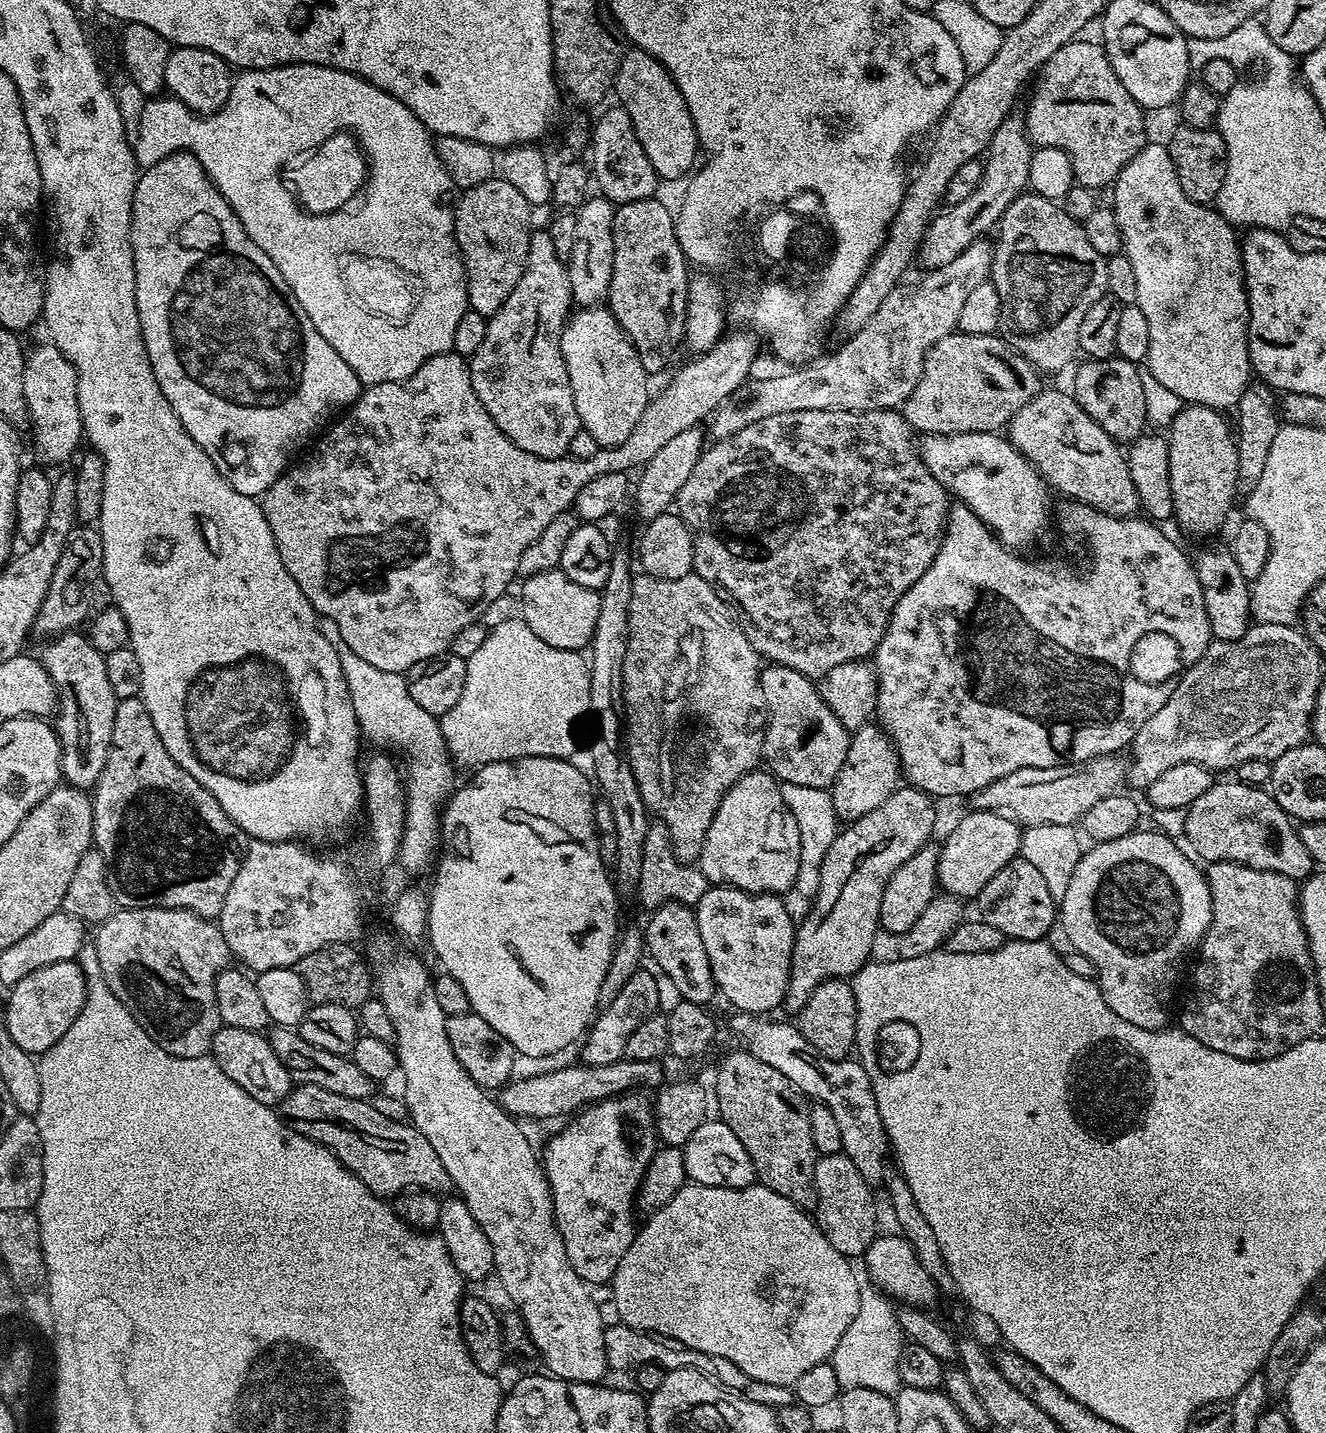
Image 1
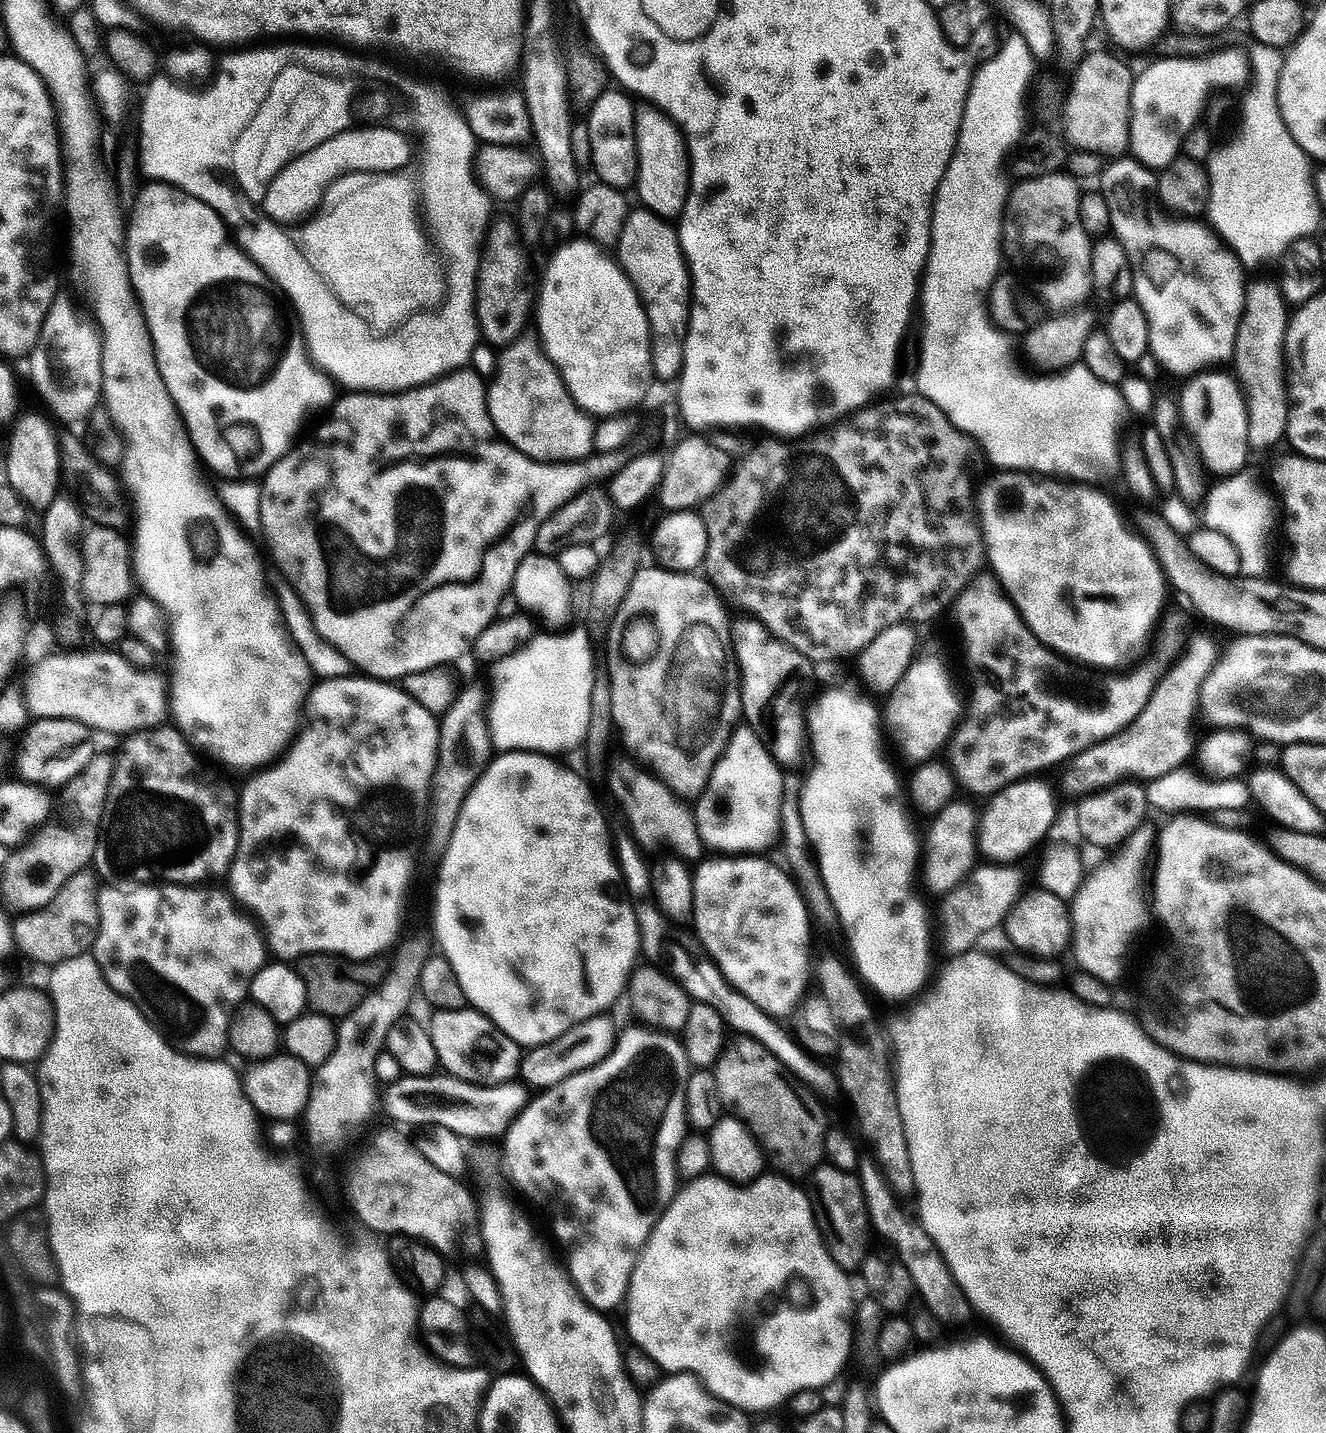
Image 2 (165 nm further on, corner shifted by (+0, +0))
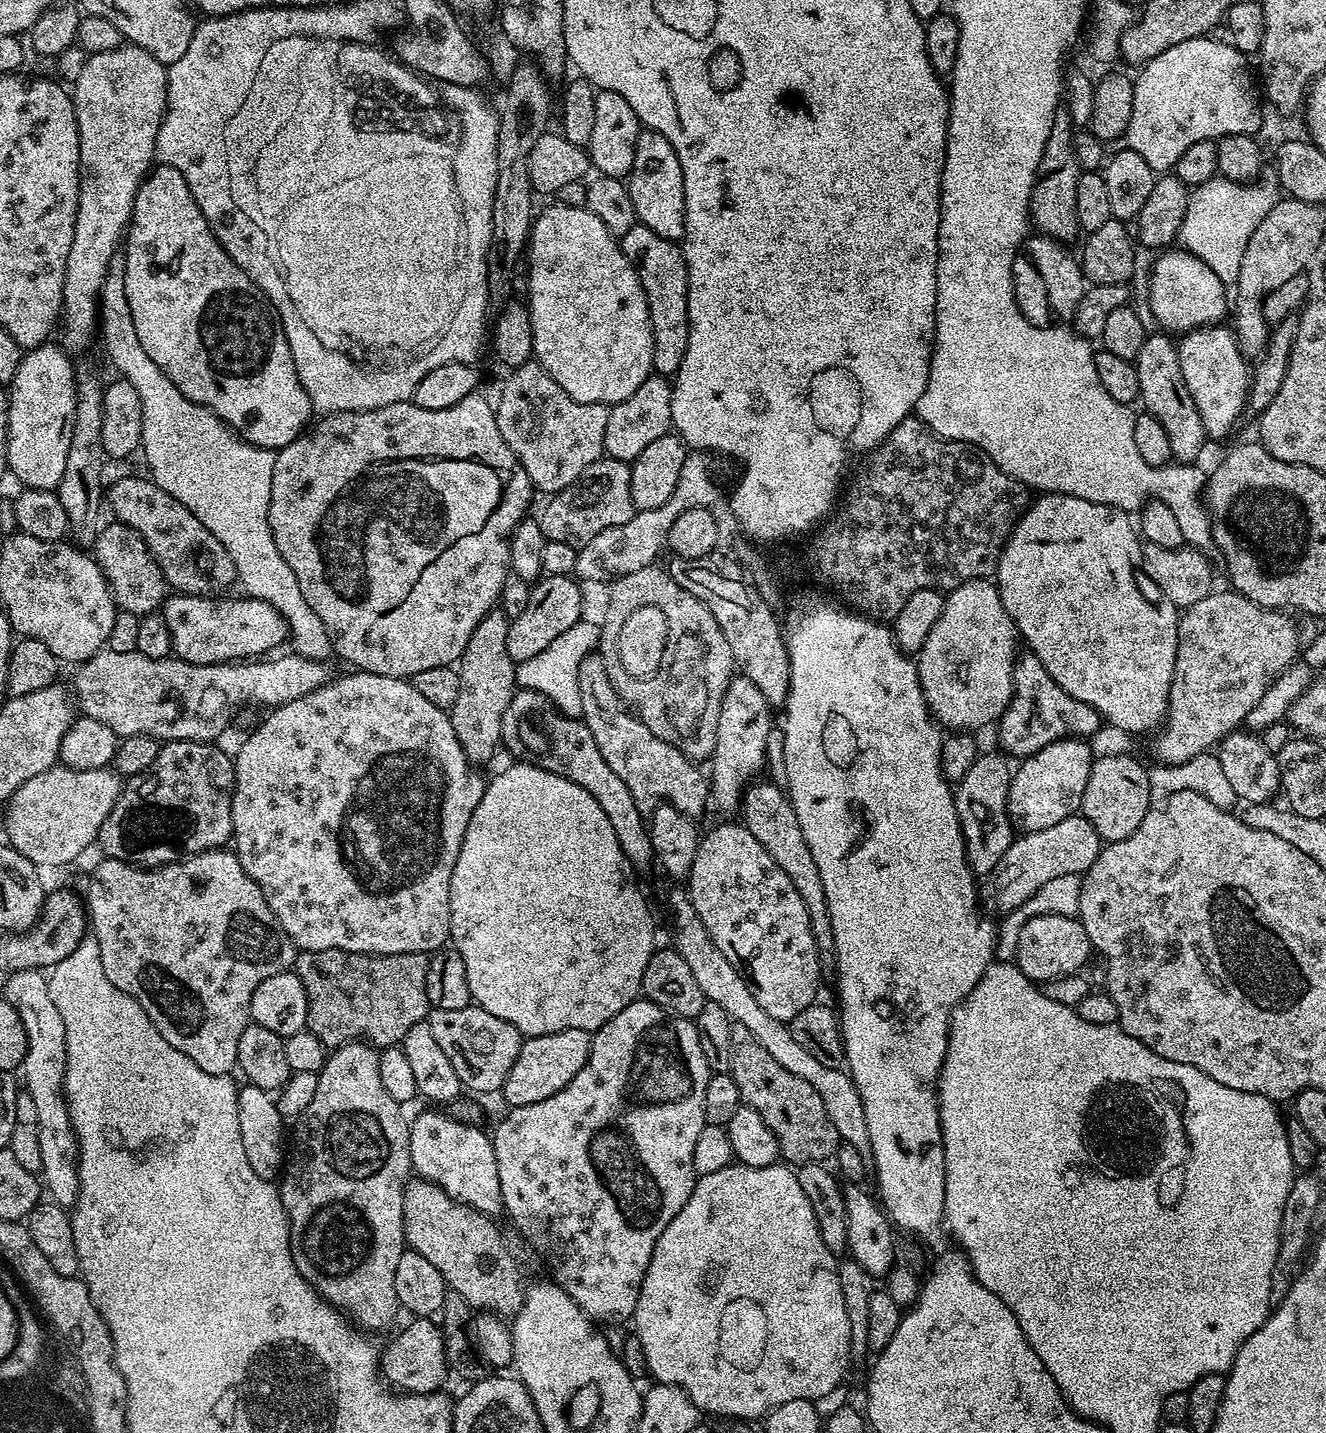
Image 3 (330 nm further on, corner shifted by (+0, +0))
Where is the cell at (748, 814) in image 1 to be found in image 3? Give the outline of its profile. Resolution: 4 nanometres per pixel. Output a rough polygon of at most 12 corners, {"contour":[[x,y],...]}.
{"contour":[[733,675],[710,757],[710,800],[741,807],[774,726],[750,678]]}

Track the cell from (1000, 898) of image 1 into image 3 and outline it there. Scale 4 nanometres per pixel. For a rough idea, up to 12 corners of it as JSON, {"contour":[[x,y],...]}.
{"contour":[[1029,916],[1014,963],[1030,981],[1077,975],[1094,949],[1076,916]]}

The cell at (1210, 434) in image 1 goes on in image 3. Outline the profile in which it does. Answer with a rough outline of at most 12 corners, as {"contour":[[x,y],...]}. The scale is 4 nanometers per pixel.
{"contour":[[1231,327],[1179,341],[1182,378],[1209,437],[1250,400],[1250,364]]}

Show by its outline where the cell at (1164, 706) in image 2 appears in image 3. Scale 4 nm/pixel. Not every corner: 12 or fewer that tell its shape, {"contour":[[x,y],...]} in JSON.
{"contour":[[1216,590],[1180,616],[1155,759],[1237,731],[1297,659],[1283,611]]}

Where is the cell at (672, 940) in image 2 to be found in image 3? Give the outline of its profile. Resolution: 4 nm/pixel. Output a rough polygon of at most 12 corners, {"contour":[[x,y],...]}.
{"contour":[[517,691],[503,739],[582,786],[633,869],[653,867],[645,813],[583,719]]}

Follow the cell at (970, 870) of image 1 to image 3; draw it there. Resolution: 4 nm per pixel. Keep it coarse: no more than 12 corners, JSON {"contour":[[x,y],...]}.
{"contour":[[1059,740],[1023,757],[1008,787],[1021,833],[1080,812],[1094,751]]}

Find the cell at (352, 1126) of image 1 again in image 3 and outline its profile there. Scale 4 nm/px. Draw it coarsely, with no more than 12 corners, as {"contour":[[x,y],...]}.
{"contour":[[429,1180],[404,1185],[405,1245],[469,1309],[515,1317],[516,1260],[495,1219]]}

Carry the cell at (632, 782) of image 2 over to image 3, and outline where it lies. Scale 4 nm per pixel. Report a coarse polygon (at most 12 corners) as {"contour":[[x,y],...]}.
{"contour":[[584,659],[580,716],[606,763],[651,814],[699,818],[701,765],[662,742]]}

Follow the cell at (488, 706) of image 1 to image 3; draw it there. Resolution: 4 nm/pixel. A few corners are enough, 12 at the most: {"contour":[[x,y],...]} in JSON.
{"contour":[[579,620],[516,665],[517,685],[579,717],[578,674],[599,627]]}

